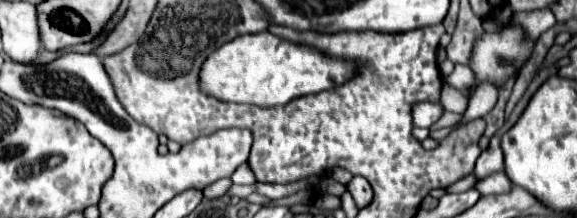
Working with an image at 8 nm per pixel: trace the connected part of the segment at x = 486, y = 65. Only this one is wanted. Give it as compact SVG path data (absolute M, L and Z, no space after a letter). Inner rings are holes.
M505 27L501 33L481 35L471 57L471 69L477 75L477 83L485 79L493 85L503 83L527 61L531 49L533 43L523 41L523 31L519 27ZM501 57L509 59L513 65L499 65Z

